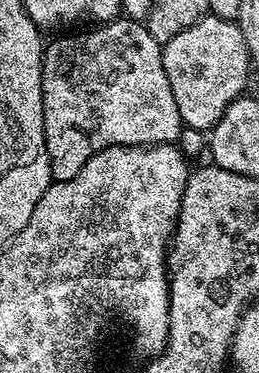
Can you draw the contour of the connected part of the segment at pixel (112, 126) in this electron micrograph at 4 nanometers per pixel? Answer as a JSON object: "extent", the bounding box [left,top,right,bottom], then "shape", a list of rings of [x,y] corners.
{"extent":[42,17,184,183],"shape":[[[119,17],[93,28],[95,31],[86,31],[83,35],[66,35],[63,39],[54,39],[45,44],[42,53],[42,112],[44,113],[44,137],[46,148],[50,158],[50,177],[55,183],[68,181],[84,169],[87,161],[96,153],[100,153],[109,147],[155,147],[161,143],[179,142],[184,124],[180,117],[180,109],[176,109],[176,97],[172,97],[172,85],[168,85],[168,73],[164,73],[164,61],[162,60],[163,44],[148,33],[145,22],[136,19]]]}

